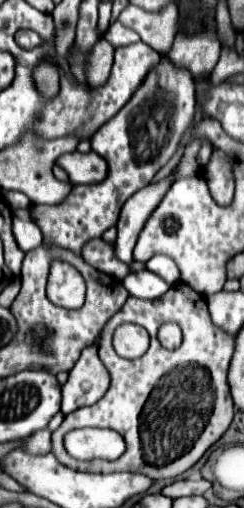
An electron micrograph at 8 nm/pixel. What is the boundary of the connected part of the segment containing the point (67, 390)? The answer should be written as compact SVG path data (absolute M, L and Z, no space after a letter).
M97 346L85 348L61 388L61 412L69 414L77 408L95 404L107 392L107 386L109 374L97 356Z

